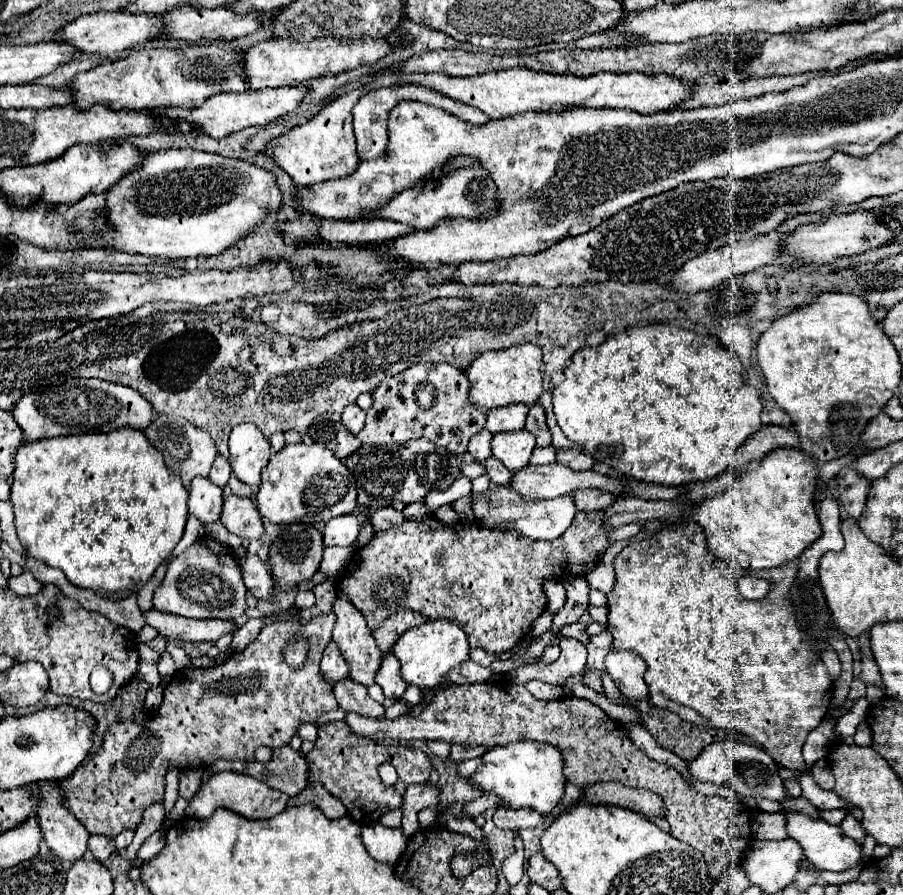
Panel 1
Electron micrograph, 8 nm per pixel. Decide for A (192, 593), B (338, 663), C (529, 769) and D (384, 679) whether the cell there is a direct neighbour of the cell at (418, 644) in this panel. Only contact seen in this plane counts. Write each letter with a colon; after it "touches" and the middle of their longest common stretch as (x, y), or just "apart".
A: apart
B: apart
C: apart
D: touches (400, 668)

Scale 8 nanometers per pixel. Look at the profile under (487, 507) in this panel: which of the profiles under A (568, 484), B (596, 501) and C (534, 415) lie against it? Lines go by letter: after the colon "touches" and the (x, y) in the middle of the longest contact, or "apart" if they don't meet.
A: touches (536, 499)
B: touches (574, 502)
C: apart

